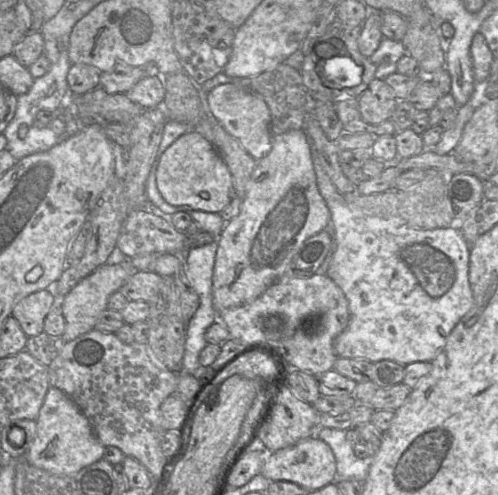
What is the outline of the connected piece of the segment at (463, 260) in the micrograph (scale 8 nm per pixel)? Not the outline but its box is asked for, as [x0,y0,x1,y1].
[311,144,474,366]

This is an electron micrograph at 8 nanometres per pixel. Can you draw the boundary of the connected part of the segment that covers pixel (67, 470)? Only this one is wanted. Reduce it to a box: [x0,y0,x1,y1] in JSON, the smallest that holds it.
[22,387,105,476]

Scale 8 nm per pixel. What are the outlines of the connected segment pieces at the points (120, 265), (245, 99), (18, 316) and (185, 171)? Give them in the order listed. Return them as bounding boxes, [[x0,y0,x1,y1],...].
[[61,251,137,342],[207,80,271,160],[11,290,54,337],[156,129,235,213]]

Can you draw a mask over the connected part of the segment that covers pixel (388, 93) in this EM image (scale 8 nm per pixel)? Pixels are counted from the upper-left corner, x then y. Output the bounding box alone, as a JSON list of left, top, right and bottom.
[357,77,399,125]

